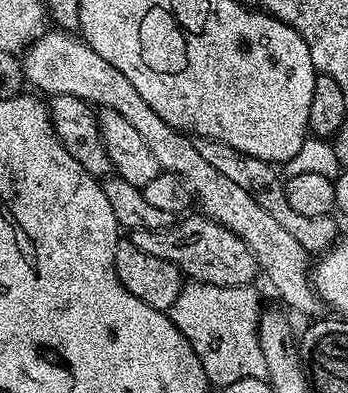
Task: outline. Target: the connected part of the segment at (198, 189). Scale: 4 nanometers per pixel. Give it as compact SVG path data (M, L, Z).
M46 31L24 50L21 66L26 82L42 89L37 90L42 94L66 93L88 101L94 107L119 111L119 115L123 115L123 119L127 119L127 123L131 123L131 127L143 135L143 143L151 147L151 155L159 159L162 170L177 174L191 190L192 196L193 193L197 196L201 204L200 212L220 225L226 225L244 239L250 251L256 254L258 266L269 276L274 291L297 313L316 311L319 298L311 280L310 254L299 247L297 240L274 217L267 215L267 211L263 211L263 207L259 207L259 203L255 203L255 199L251 199L243 187L227 179L227 175L219 175L219 171L215 171L215 167L211 167L211 163L199 155L190 134L159 119L159 115L155 115L155 111L143 103L143 95L131 87L131 79L127 79L123 71L111 67L111 63L94 51L88 41L69 31Z

